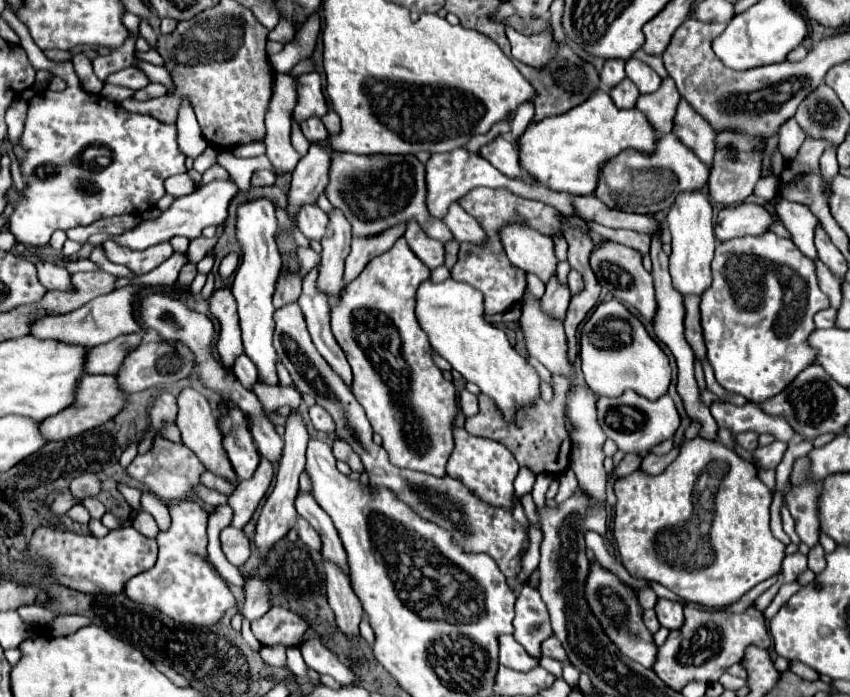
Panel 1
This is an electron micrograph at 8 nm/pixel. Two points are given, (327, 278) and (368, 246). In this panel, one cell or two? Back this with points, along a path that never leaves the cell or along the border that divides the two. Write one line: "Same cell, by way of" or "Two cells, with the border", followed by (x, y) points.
Two cells, with the border (345, 284), (345, 280), (343, 280), (343, 272), (345, 271), (346, 257), (350, 254), (353, 236)

